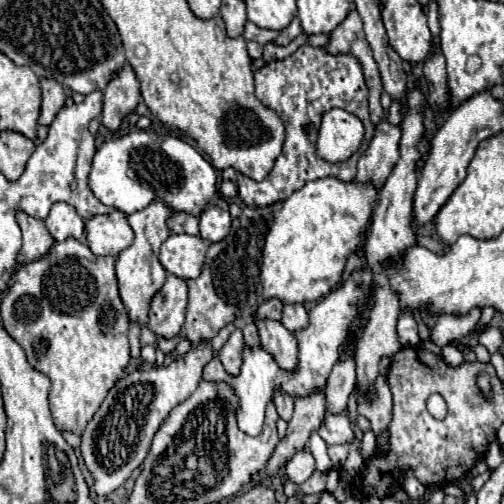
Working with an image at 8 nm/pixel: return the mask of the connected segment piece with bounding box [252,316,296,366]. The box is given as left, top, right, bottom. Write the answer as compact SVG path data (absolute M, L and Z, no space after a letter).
M252 318L258 332L262 346L268 346L276 358L280 358L280 366L296 366L296 342L292 342L292 334L276 320L260 320Z

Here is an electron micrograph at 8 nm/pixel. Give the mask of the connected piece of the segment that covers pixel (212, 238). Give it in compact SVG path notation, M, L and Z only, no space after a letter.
M208 206L200 216L200 236L208 242L220 242L230 230L230 214L218 206Z

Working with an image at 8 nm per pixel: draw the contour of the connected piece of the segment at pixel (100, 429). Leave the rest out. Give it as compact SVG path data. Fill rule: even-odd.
M204 338L198 344L192 344L190 350L176 358L170 366L136 370L114 384L82 432L82 456L88 470L92 472L94 490L100 498L114 494L142 464L156 430L168 418L170 410L184 402L198 388L202 370L212 358L212 344Z

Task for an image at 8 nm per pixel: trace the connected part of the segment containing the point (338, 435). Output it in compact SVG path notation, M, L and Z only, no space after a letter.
M336 414L336 418L326 418L320 426L320 436L328 446L336 446L336 444L346 444L354 440L354 432L352 432L352 424L348 420L346 414Z

